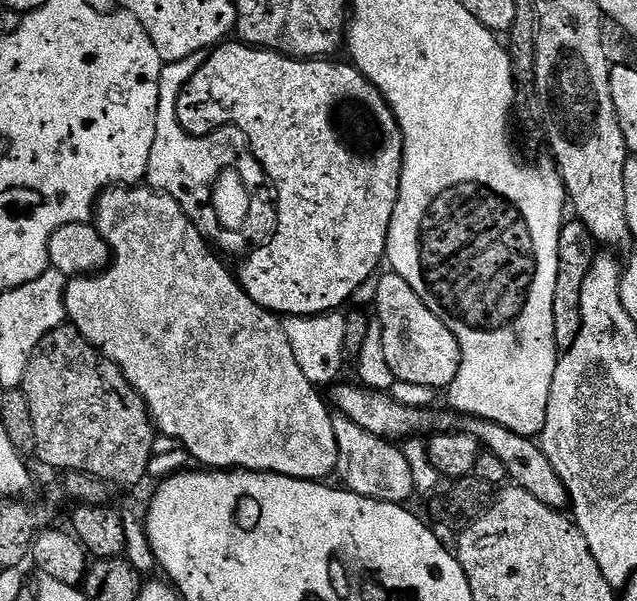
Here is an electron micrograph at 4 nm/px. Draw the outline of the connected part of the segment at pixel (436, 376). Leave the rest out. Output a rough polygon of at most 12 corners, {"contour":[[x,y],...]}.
{"contour":[[392,270],[377,284],[394,381],[448,389],[459,342]]}

